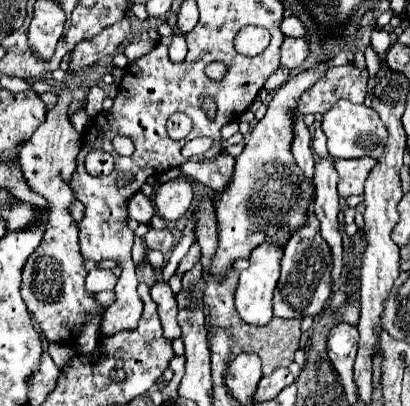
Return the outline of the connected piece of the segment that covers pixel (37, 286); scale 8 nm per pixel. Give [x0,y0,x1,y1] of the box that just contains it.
[19,87,105,343]

